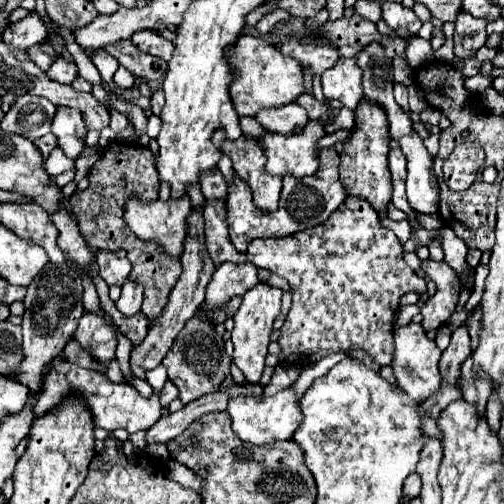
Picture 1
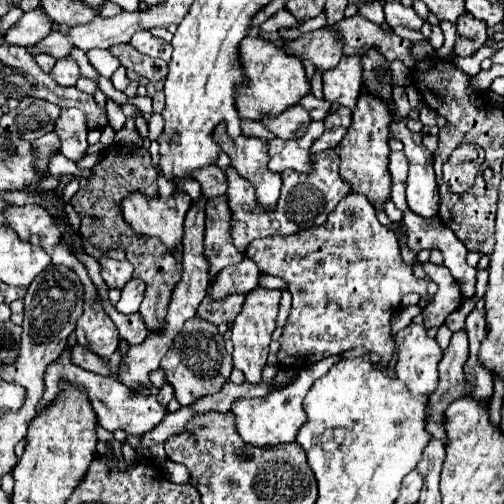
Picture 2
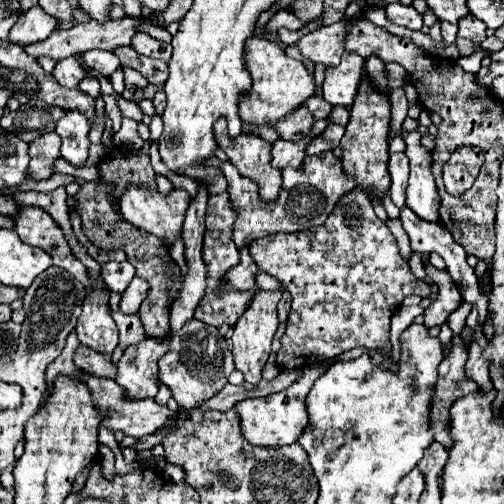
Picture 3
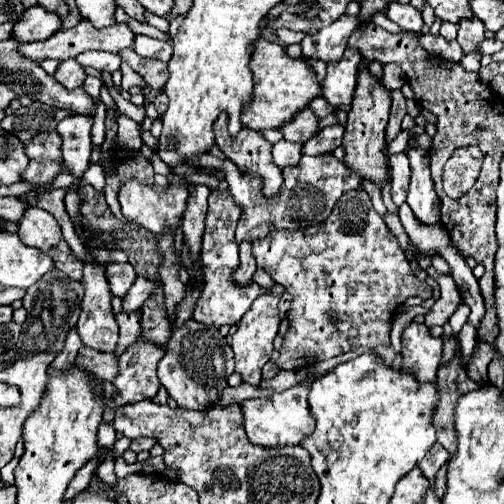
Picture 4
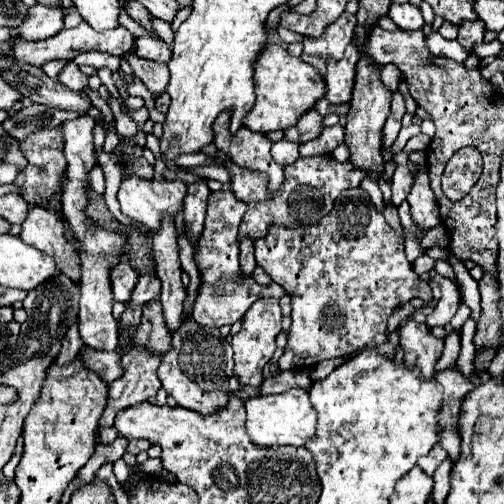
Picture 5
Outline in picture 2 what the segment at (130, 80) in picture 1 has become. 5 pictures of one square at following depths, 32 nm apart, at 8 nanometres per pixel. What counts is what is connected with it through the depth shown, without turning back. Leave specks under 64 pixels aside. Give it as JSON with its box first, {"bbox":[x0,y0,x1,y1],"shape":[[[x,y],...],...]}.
{"bbox":[111,66,131,91],"shape":[[[120,66],[117,71],[113,74],[111,82],[114,87],[119,91],[124,91],[131,81],[127,77],[126,69],[123,66]]]}

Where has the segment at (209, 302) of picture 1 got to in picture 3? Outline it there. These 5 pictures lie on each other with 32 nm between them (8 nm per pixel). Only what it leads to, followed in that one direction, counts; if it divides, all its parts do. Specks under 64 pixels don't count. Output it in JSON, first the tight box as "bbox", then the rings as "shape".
{"bbox":[226,246,258,290],"shape":[[[242,246],[240,248],[240,264],[234,266],[232,270],[228,270],[226,286],[236,288],[236,290],[250,290],[252,286],[256,286],[256,282],[254,282],[256,272],[258,272],[258,268],[248,252],[248,246]]]}

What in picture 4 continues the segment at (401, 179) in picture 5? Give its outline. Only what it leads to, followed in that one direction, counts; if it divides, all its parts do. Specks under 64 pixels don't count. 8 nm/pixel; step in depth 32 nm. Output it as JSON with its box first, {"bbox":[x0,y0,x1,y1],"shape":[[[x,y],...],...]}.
{"bbox":[388,152,410,206],"shape":[[[405,152],[390,156],[388,160],[392,172],[390,172],[390,184],[392,184],[392,200],[396,206],[400,206],[406,200],[408,186],[410,186],[410,165]]]}

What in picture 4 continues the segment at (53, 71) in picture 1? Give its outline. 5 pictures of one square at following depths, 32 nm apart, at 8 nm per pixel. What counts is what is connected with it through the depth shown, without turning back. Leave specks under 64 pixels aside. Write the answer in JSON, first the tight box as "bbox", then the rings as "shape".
{"bbox":[56,58,86,90],"shape":[[[72,58],[72,60],[64,60],[56,72],[56,80],[66,86],[68,90],[80,88],[86,80],[86,72],[82,70],[82,66]]]}

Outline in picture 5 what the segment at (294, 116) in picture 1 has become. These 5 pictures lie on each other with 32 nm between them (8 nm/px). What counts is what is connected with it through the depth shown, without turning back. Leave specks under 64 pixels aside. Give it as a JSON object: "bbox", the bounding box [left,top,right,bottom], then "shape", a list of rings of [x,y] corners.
{"bbox":[284,110,324,144],"shape":[[[310,110],[310,112],[306,112],[300,120],[298,120],[298,124],[296,126],[292,126],[292,128],[288,128],[284,134],[284,138],[288,138],[288,140],[292,140],[292,142],[298,142],[298,144],[304,144],[304,142],[310,142],[310,140],[314,140],[314,138],[318,138],[320,134],[322,134],[322,130],[324,130],[324,124],[322,124],[322,116],[316,112],[316,110]]]}

